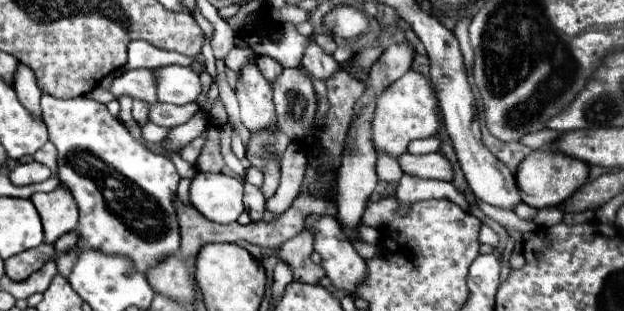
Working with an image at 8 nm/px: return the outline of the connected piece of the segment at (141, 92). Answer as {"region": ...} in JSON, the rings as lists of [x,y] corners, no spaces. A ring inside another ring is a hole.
{"region":[[[131,69],[119,77],[115,77],[109,85],[109,91],[115,99],[129,95],[133,99],[153,103],[157,101],[157,85],[149,69]]]}

